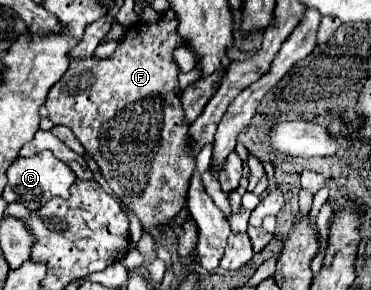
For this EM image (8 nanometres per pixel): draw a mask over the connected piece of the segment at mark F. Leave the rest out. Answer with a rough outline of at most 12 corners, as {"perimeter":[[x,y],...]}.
{"perimeter":[[177,17],[45,101],[151,235],[187,203]]}

